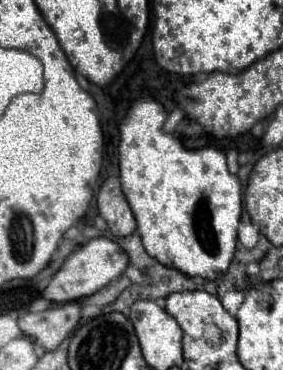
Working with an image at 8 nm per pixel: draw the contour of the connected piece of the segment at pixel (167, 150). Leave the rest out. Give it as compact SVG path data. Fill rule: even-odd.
M144 95L132 103L126 117L118 125L119 181L122 183L122 191L136 217L142 245L150 257L158 259L166 267L172 265L190 277L216 281L230 267L236 249L236 229L242 213L240 181L228 171L226 155L220 149L186 149L174 133L164 131L162 127L166 117L168 113L164 105L158 103L152 95Z

